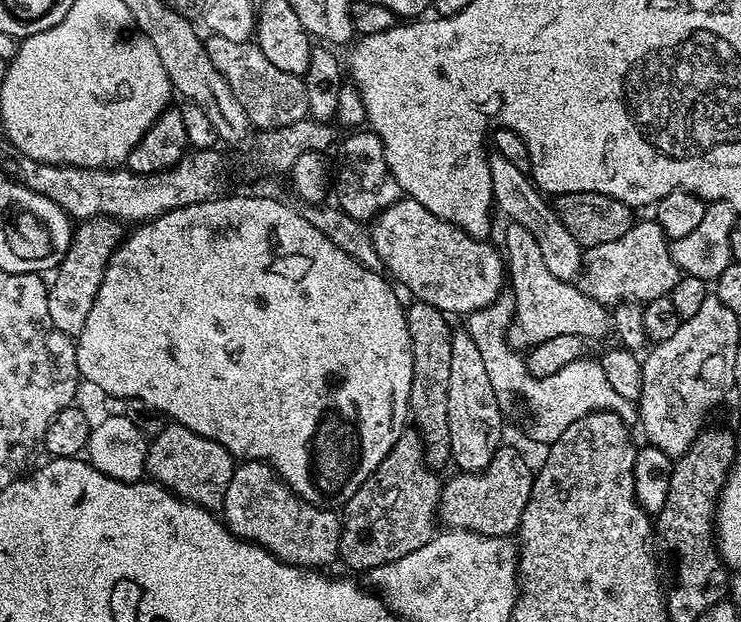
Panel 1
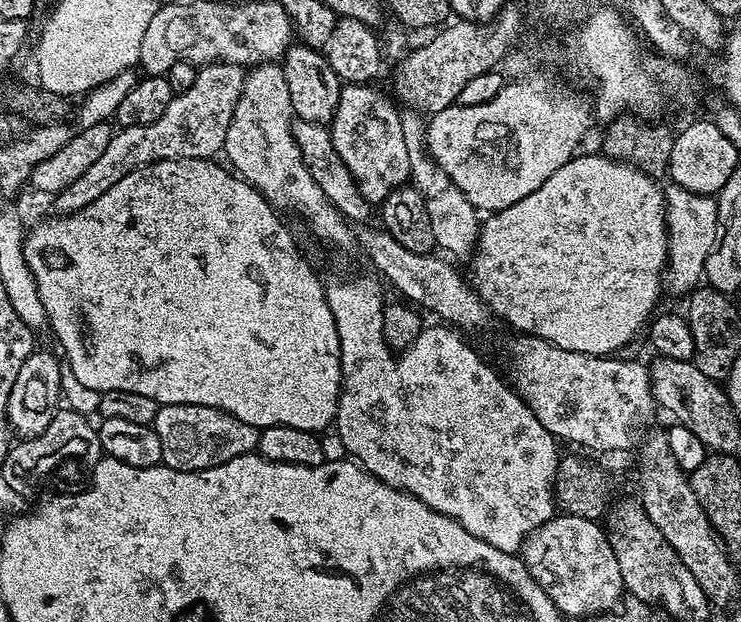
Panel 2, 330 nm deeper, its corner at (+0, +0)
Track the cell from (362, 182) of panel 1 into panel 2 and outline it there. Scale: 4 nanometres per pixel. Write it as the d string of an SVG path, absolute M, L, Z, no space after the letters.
M344 84L340 89L338 106L330 121L330 131L334 150L342 162L346 162L346 170L354 174L354 182L362 196L373 206L383 205L384 200L394 190L405 187L412 175L410 154L406 150L406 138L402 138L402 122L400 121L401 109L395 108L382 93L372 84Z

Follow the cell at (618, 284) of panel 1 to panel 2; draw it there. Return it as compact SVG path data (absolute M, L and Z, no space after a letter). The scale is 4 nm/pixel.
M669 183L664 188L664 217L668 227L668 262L664 270L663 287L672 296L687 297L704 280L706 258L716 245L720 229L715 199L694 194L682 186Z

